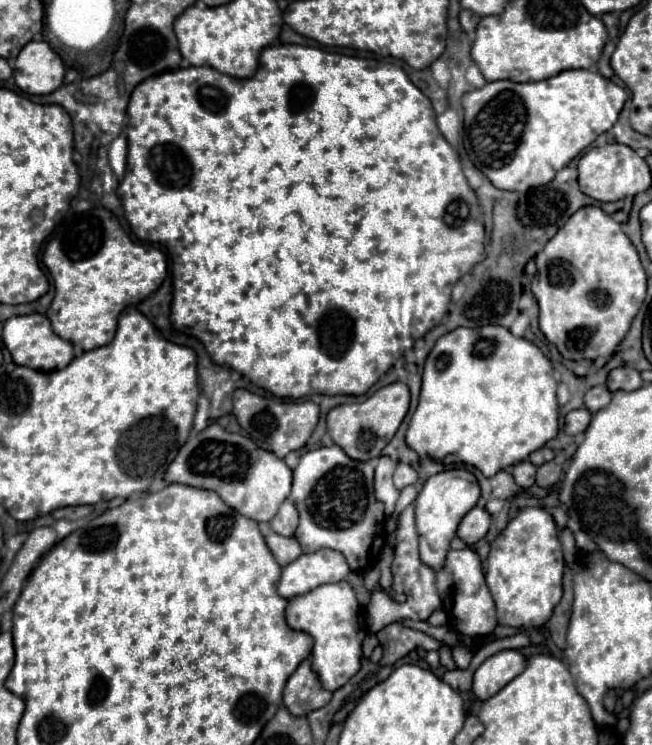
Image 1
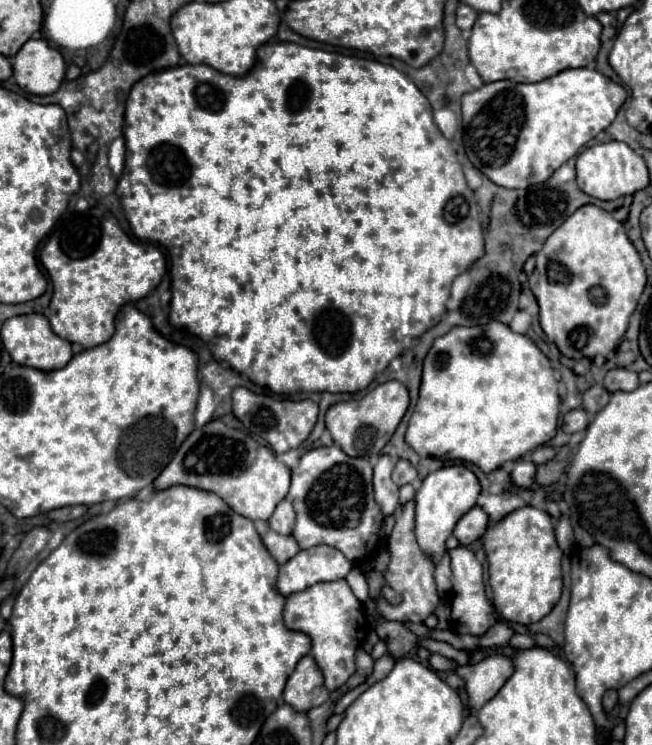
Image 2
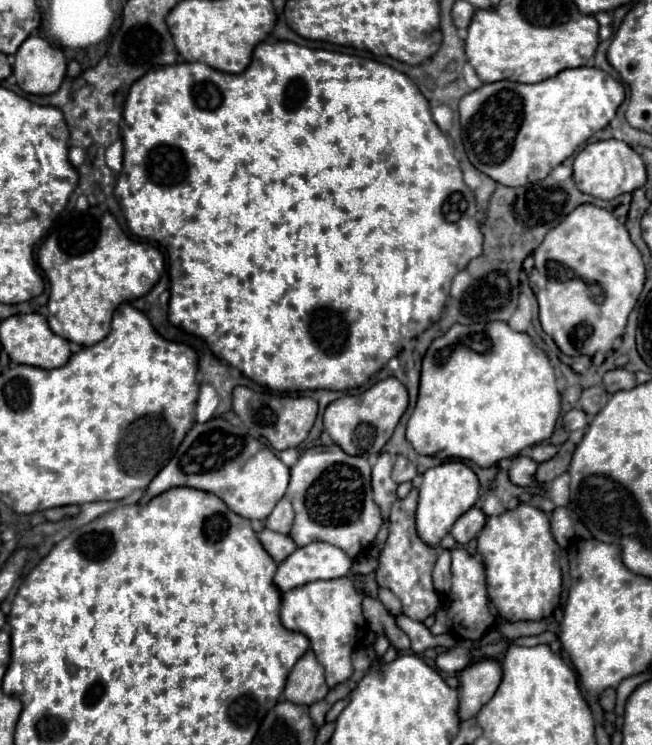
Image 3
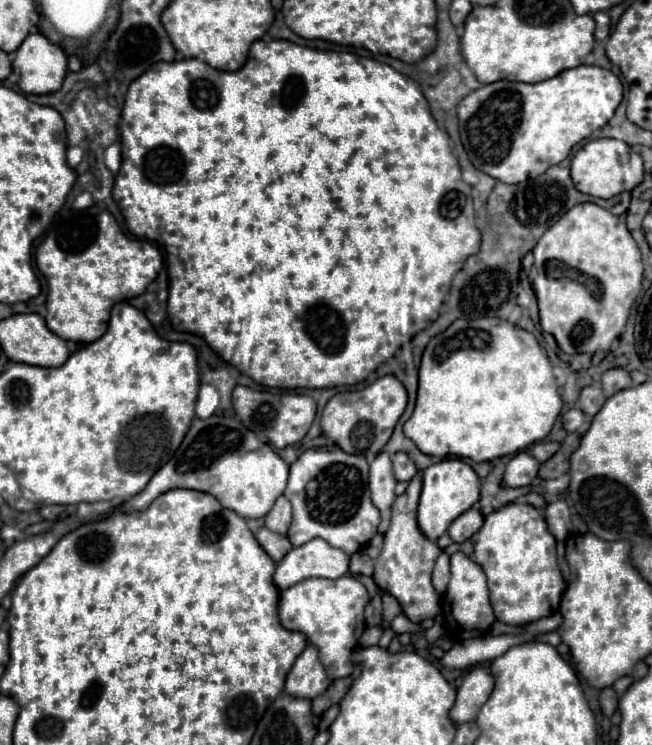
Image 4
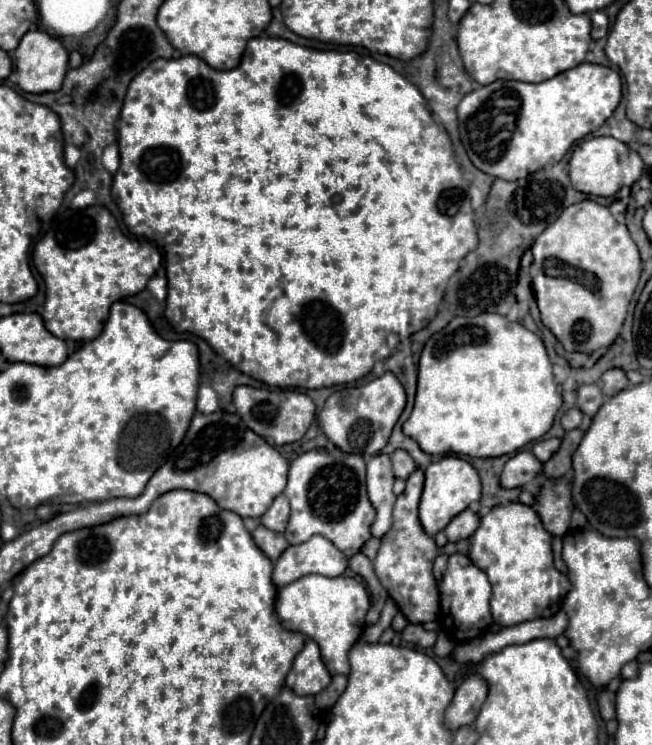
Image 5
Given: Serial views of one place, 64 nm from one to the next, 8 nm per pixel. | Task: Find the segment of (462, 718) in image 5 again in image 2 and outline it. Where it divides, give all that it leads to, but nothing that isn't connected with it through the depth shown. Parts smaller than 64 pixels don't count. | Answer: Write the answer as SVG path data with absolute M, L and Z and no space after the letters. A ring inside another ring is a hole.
M492 654L478 664L458 666L456 672L466 682L466 692L470 698L470 708L482 708L496 692L504 686L504 682L514 674L514 662L510 656Z

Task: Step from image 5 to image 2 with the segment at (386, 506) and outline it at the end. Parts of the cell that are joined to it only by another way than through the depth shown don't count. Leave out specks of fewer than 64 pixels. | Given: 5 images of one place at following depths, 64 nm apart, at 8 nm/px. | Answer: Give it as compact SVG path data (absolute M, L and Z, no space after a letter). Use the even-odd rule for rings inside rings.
M380 456L374 466L374 494L384 516L390 516L398 506L398 486L392 482L390 474L394 470L394 460L390 456Z

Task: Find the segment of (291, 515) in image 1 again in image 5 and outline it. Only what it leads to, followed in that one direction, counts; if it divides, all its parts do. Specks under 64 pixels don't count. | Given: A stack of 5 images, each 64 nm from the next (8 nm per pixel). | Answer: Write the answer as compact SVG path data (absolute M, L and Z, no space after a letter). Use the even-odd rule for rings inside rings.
M280 494L274 500L274 504L268 508L268 512L262 516L262 524L274 532L284 532L288 518L290 518L290 504L288 504L286 496Z

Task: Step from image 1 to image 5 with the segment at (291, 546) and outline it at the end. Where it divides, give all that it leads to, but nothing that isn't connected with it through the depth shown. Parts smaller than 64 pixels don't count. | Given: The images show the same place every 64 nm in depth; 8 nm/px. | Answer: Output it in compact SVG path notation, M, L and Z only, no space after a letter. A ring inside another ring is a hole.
M258 526L258 528L252 532L252 536L254 536L254 542L258 544L258 548L260 548L272 562L276 562L276 560L280 558L280 554L288 548L288 540L286 540L282 534L272 532L272 530L264 528L264 526Z

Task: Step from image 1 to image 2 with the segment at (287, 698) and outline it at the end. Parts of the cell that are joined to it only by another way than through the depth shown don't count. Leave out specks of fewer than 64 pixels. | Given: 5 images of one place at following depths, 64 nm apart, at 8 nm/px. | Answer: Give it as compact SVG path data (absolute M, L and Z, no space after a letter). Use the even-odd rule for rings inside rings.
M304 656L284 688L284 702L298 712L308 712L328 700L330 692L324 688L324 678L312 656Z

